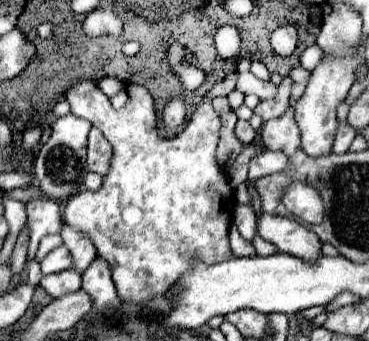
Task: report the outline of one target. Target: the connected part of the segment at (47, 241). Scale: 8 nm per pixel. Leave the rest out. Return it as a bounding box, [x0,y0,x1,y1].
[35,234,63,262]

